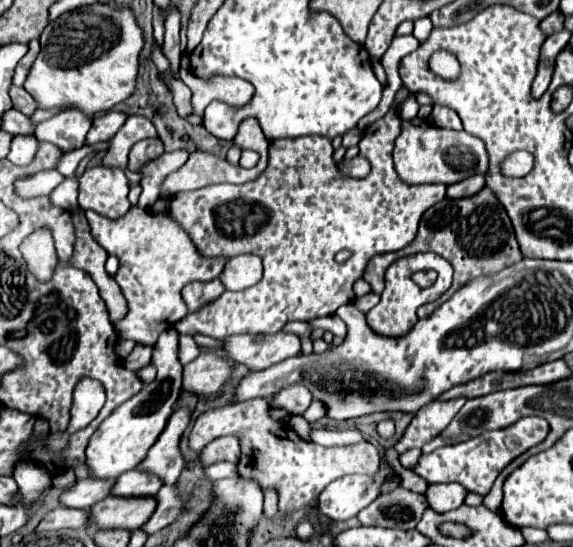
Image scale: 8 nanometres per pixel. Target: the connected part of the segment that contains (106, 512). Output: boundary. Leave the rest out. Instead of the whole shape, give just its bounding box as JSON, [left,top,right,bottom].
[90,497,156,529]

